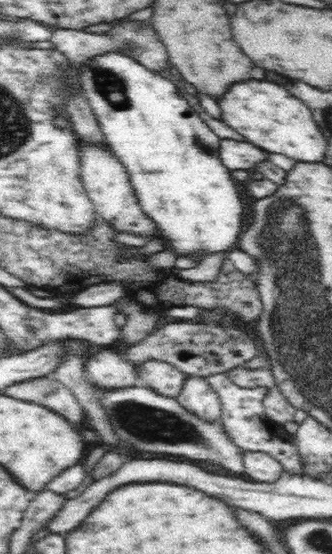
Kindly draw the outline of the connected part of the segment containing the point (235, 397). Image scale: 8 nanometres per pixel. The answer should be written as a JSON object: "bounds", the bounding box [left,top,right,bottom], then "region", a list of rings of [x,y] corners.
{"bounds":[206,373,304,474],"region":[[[225,373],[214,374],[206,377],[207,382],[215,389],[221,404],[221,416],[219,422],[226,429],[230,439],[240,446],[244,452],[269,453],[286,472],[291,474],[304,474],[301,465],[300,454],[292,437],[286,436],[280,425],[269,420],[262,412],[264,391],[260,389],[244,389],[231,382]]]}

